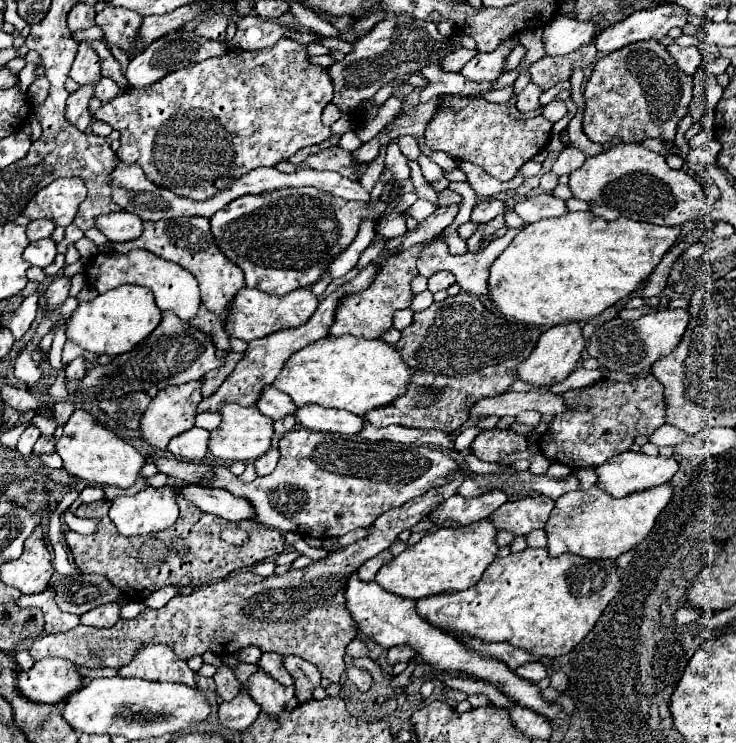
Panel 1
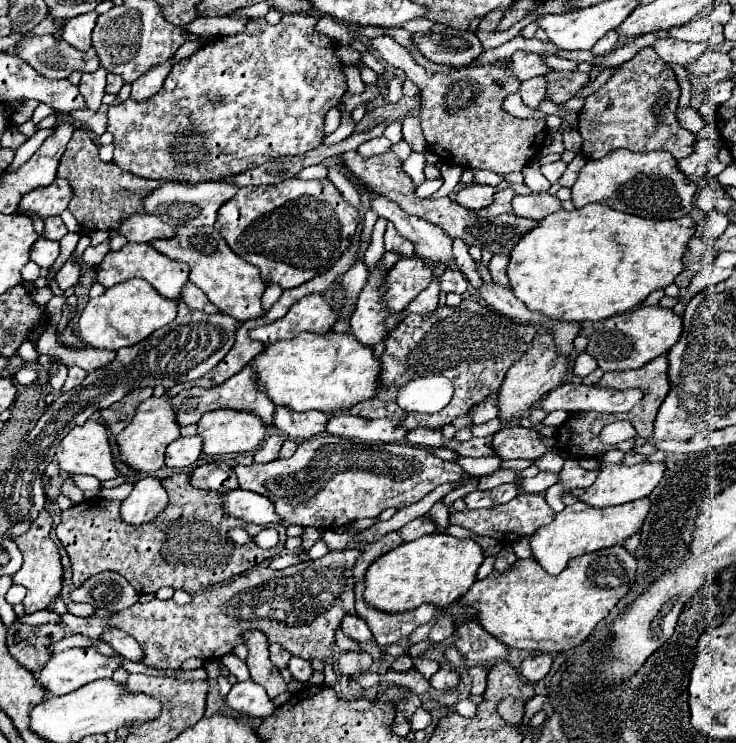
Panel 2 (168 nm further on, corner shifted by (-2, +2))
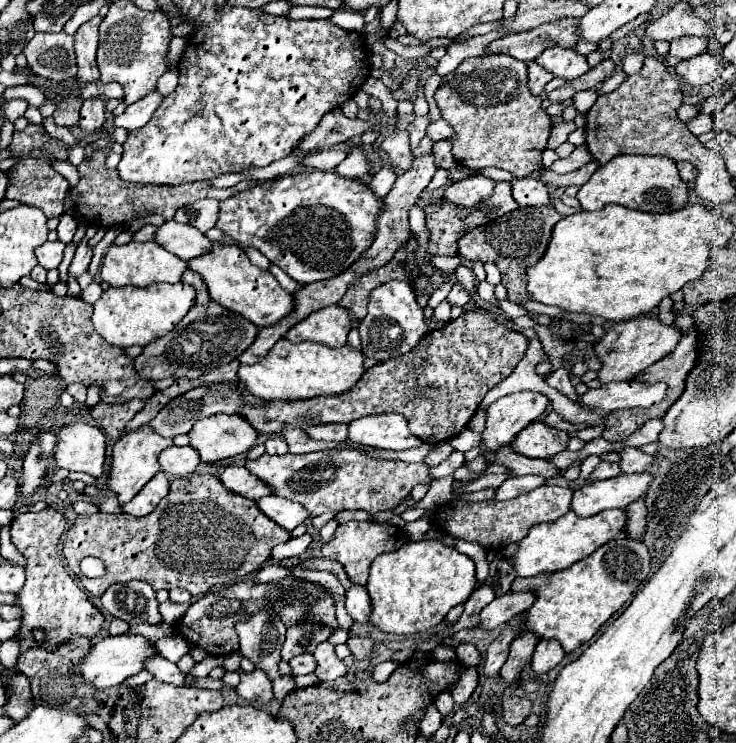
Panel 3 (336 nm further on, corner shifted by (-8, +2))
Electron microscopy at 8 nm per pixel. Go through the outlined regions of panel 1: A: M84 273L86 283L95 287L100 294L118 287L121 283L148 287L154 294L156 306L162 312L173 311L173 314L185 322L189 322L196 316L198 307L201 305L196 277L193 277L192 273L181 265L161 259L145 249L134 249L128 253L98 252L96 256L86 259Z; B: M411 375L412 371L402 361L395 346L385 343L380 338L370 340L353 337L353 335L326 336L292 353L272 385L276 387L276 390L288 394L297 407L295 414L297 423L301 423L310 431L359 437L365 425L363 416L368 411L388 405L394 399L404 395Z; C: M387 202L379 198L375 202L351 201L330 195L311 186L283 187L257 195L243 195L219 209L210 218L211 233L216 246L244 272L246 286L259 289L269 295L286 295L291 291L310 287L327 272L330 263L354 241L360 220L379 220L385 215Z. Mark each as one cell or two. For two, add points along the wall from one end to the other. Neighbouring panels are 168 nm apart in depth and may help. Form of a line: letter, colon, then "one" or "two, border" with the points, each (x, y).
A: one
B: two, border (297, 408), (302, 405), (319, 405), (326, 408), (349, 410), (362, 417)
C: one

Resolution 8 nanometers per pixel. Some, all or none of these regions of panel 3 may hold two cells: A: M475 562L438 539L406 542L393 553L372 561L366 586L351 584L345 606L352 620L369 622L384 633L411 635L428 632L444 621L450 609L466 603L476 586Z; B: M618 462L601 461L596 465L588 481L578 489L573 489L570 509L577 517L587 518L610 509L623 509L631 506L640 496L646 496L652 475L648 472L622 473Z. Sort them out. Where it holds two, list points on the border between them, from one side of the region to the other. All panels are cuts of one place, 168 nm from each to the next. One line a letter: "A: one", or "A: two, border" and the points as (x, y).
A: two, border (366, 586), (365, 589), (368, 593), (371, 607), (368, 621)
B: two, border (621, 473), (609, 478), (588, 481)

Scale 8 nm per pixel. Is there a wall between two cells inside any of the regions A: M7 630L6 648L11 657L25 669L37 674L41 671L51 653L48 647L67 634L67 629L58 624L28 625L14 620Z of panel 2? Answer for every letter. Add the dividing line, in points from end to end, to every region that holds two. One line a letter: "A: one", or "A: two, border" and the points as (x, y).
A: one

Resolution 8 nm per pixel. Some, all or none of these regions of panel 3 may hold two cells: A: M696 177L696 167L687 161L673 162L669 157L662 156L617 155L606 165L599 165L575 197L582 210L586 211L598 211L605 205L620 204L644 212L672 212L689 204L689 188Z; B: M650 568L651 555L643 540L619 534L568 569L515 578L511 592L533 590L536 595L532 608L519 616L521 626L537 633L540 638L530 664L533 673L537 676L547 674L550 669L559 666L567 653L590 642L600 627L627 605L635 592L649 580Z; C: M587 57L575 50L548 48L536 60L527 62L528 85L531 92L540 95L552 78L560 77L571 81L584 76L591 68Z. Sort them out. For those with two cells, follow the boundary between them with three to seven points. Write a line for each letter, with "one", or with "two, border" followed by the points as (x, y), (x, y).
A: two, border (676, 162), (676, 171), (689, 185)
B: two, border (540, 638), (554, 638), (566, 653)
C: two, border (535, 62), (541, 64), (554, 76)

